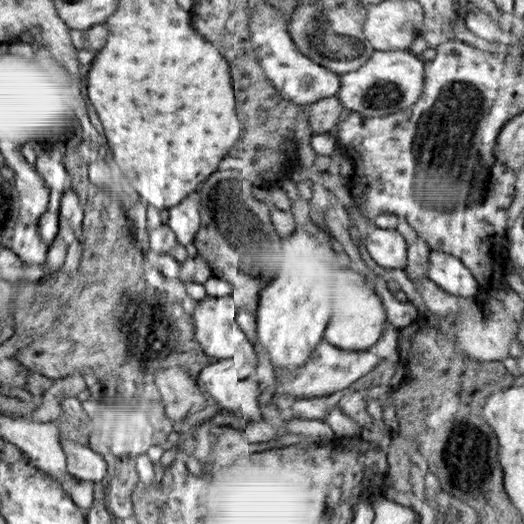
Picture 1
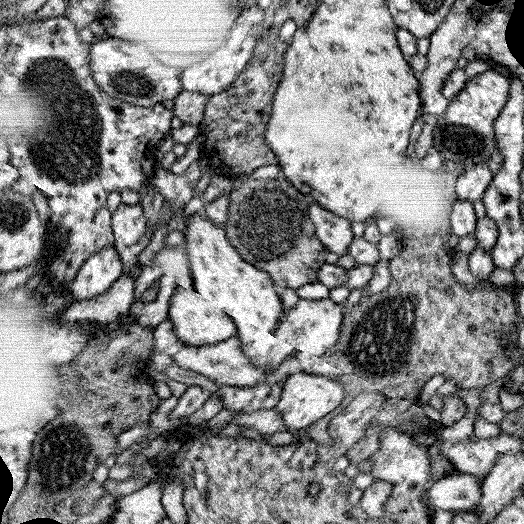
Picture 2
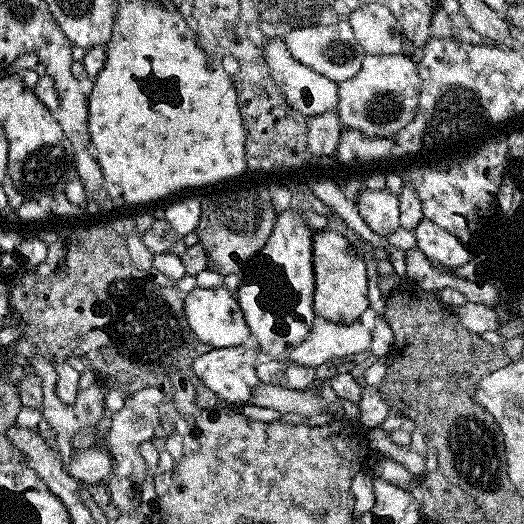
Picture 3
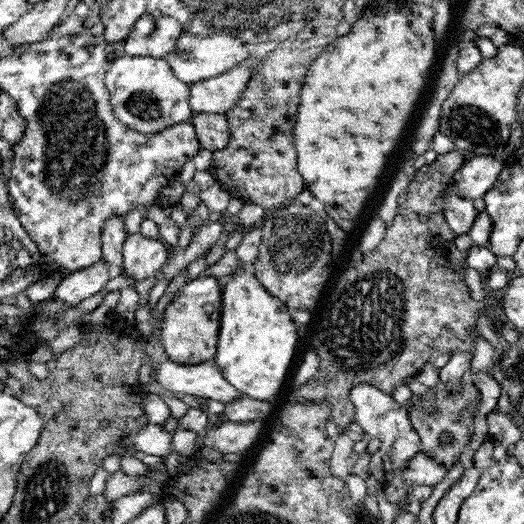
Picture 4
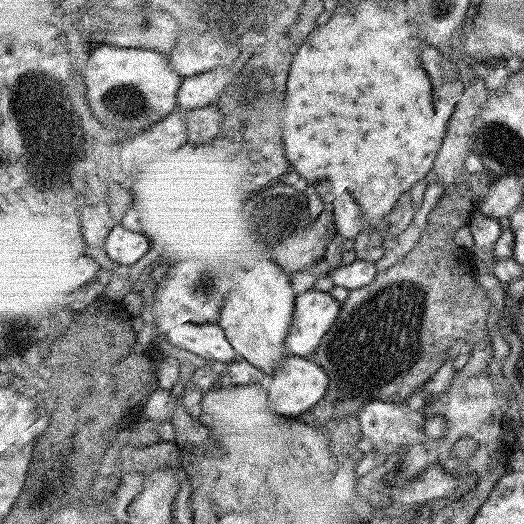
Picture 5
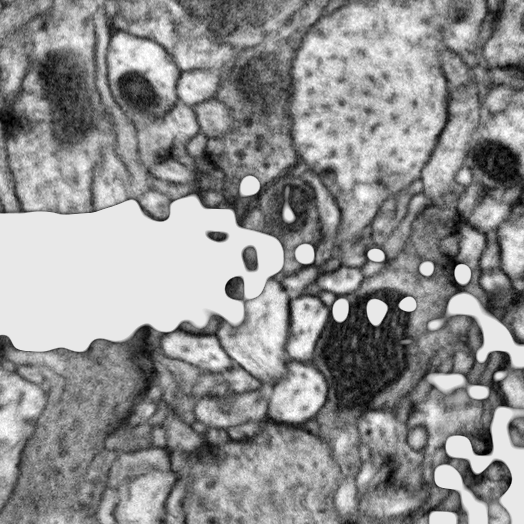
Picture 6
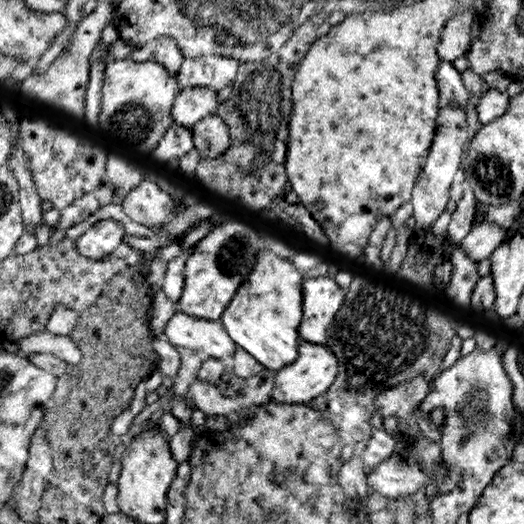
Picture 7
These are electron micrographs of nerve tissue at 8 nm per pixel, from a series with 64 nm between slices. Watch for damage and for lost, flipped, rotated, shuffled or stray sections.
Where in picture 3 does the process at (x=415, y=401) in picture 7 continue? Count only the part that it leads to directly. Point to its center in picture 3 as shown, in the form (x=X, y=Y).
(x=137, y=421)

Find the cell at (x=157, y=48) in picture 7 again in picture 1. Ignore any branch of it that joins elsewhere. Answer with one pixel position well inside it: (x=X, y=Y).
(x=390, y=26)

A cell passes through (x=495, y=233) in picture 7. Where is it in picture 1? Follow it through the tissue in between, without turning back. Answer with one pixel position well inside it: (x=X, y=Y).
(x=55, y=173)

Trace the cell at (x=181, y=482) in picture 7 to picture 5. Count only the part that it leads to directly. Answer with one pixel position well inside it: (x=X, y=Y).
(x=183, y=518)

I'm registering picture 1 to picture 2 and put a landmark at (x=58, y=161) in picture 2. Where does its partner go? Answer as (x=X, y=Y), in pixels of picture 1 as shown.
(x=461, y=187)

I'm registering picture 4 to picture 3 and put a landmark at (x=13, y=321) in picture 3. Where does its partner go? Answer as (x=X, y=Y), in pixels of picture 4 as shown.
(x=501, y=322)

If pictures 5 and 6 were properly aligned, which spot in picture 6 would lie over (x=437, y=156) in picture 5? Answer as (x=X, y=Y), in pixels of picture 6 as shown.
(x=425, y=166)

